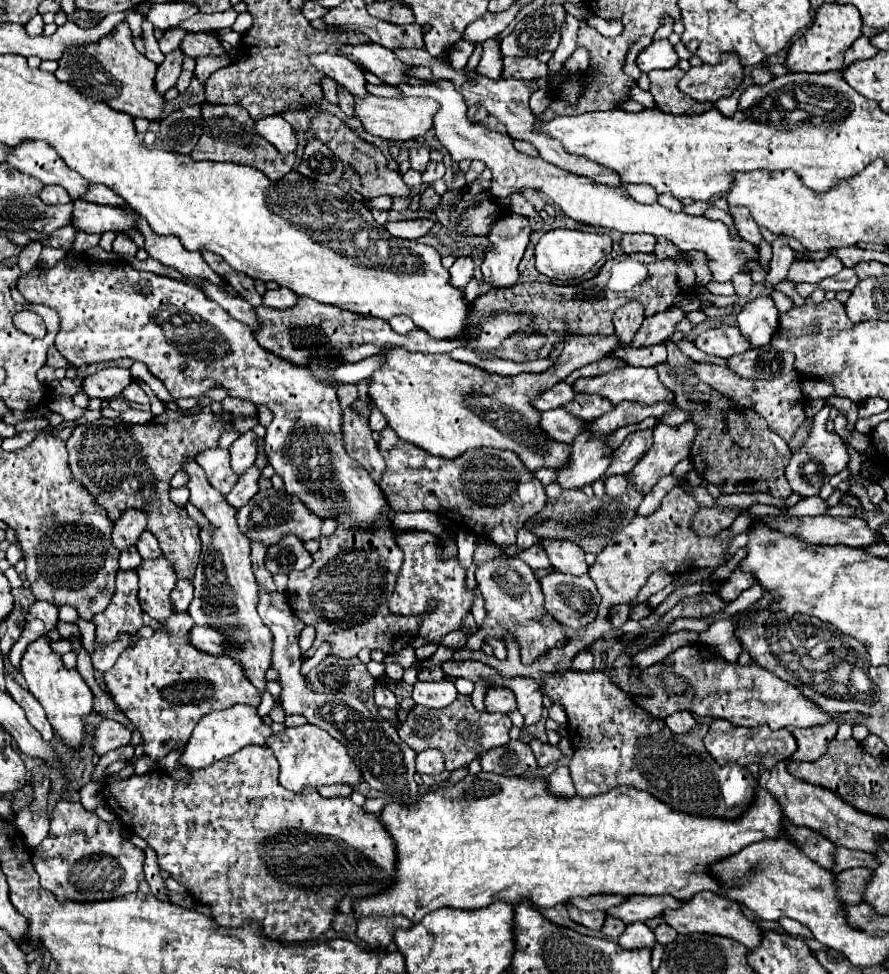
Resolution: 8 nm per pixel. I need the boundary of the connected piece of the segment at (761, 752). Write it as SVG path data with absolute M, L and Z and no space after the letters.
M713 720L703 744L705 744L705 750L715 758L715 762L719 766L723 766L723 764L739 764L739 766L763 764L765 768L773 768L773 764L787 760L797 748L793 734L787 730L773 732L767 726L745 728L745 726L735 726L727 720Z

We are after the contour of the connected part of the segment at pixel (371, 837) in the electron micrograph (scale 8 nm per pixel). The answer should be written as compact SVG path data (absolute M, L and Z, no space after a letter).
M245 746L239 752L235 752L233 756L227 756L207 768L201 770L191 770L189 772L191 778L189 782L183 780L175 780L173 776L165 776L159 772L149 772L143 776L131 774L129 778L119 778L115 782L105 782L105 802L109 804L109 808L115 812L115 816L121 820L121 824L125 824L133 834L141 836L143 840L147 840L147 844L157 852L159 856L159 866L161 870L169 872L171 878L175 878L199 904L205 904L213 918L221 924L221 926L239 926L245 920L257 920L263 924L263 930L269 938L279 940L279 942L309 942L309 940L317 940L323 932L329 930L333 916L337 912L337 904L341 902L341 898L349 896L349 898L365 898L365 896L375 896L379 892L389 890L395 882L395 872L397 872L397 848L395 848L395 840L391 838L391 834L387 832L387 828L383 826L383 822L379 820L379 816L365 812L361 806L353 804L351 798L323 798L315 788L305 788L301 794L289 792L285 790L279 782L279 764L271 752L271 748L267 746Z

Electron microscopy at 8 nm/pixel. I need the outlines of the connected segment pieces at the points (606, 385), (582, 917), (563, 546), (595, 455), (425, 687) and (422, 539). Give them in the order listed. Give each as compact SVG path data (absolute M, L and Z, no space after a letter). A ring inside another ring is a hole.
M625 366L621 370L593 376L593 378L579 378L573 388L577 392L599 394L619 404L623 400L643 402L643 404L657 404L657 402L673 402L675 392L665 388L659 380L655 368L635 368Z
M567 906L567 910L569 910L571 920L575 920L575 922L579 922L579 924L591 928L591 930L601 930L603 928L605 912L599 912L599 910L597 912L579 912L577 908L571 908L571 906Z
M543 540L541 546L545 548L551 566L559 572L571 574L571 576L583 576L587 574L587 562L583 550L575 542L567 540Z
M577 436L571 442L571 454L567 464L563 464L557 472L557 484L563 490L583 488L603 476L611 462L611 450L603 440L583 440Z
M441 678L437 682L417 682L413 690L413 700L415 704L427 706L427 708L445 708L451 704L457 696L455 684L447 678Z
M423 530L395 532L395 542L405 554L405 560L397 574L397 584L389 600L389 610L393 614L415 616L419 620L417 636L425 638L431 644L443 640L443 636L447 636L453 630L461 630L463 618L471 612L475 600L475 588L469 588L465 584L467 570L461 566L459 558L453 556L445 560L443 540L439 540L431 532ZM429 602L435 602L435 606L431 606Z

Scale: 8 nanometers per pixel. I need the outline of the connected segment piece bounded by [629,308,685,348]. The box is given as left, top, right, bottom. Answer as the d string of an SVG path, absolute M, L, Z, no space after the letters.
M669 308L667 312L647 316L629 346L631 348L645 348L645 346L661 344L663 340L673 336L673 328L679 320L683 320L683 316L685 316L685 312L679 308Z

